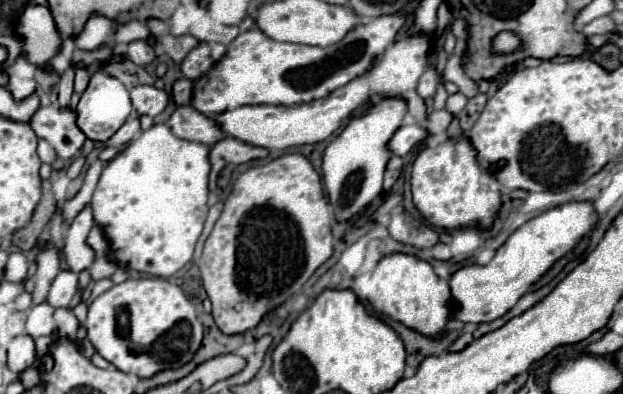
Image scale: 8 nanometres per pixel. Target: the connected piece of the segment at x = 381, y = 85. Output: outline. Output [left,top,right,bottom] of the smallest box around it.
[217,35,433,149]

